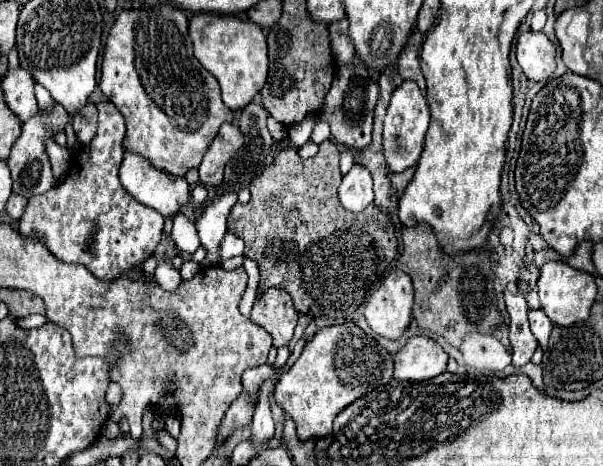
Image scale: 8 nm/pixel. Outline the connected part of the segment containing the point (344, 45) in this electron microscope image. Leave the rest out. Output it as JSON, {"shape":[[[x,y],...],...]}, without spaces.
{"shape":[[[347,16],[339,22],[333,22],[329,26],[329,32],[331,32],[331,50],[333,50],[333,56],[337,62],[353,62],[353,56],[355,56],[355,48],[349,40],[349,34],[347,34],[347,28],[349,28],[349,20]]]}

